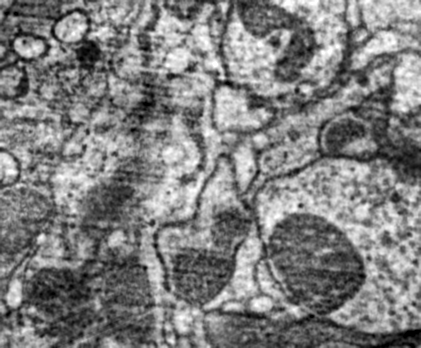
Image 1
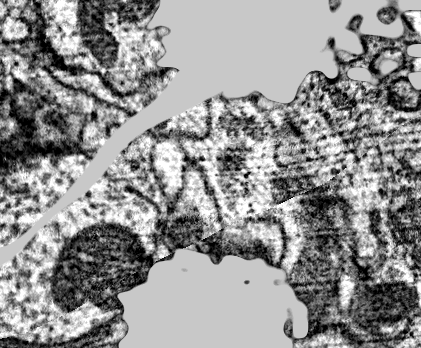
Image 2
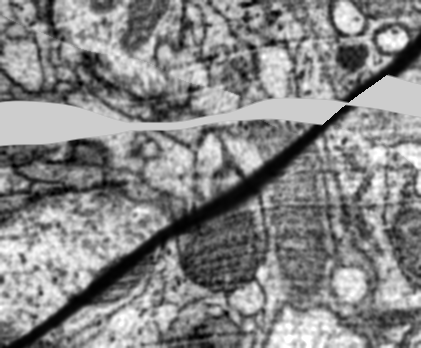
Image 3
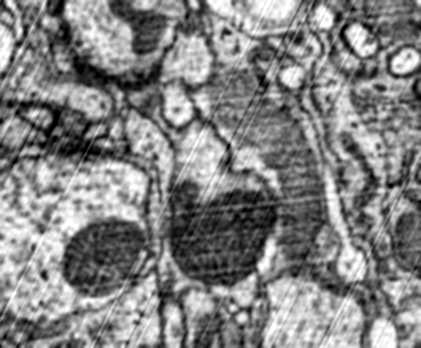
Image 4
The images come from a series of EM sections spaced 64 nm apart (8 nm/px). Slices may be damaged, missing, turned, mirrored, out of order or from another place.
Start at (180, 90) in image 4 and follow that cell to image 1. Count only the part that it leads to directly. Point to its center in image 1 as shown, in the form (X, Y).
(243, 157)

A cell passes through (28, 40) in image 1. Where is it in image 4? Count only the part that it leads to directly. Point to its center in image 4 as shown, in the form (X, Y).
(406, 62)

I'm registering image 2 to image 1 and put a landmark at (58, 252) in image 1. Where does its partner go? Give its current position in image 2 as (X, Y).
(383, 260)

